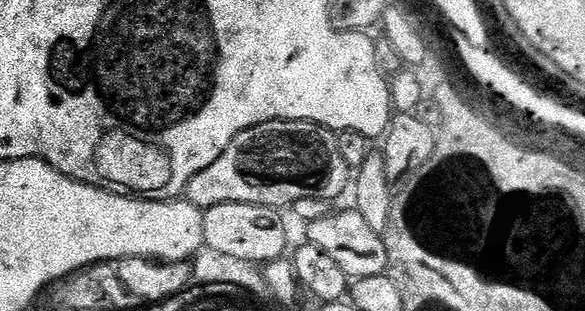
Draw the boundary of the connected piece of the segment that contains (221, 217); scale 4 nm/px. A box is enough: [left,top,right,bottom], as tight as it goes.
[204,203,289,265]

